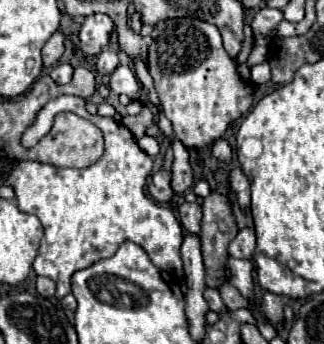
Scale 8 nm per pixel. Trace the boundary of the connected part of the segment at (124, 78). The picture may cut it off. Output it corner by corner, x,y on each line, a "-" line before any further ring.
123,64
111,74
109,88
115,94
127,94
131,100
139,100
139,94
141,94
141,84
139,84
135,72

